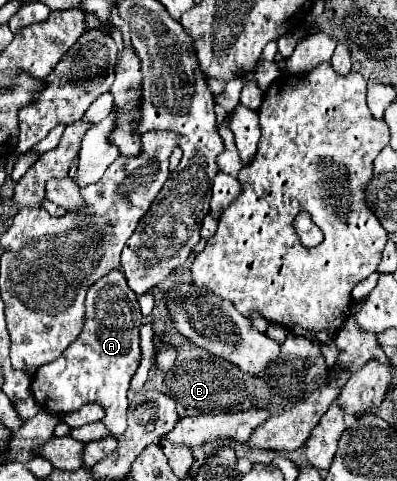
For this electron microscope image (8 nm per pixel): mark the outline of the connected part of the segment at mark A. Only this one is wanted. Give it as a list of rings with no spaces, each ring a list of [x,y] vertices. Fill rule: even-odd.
[[[115,269],[95,281],[87,291],[85,323],[79,339],[75,339],[75,343],[71,343],[59,359],[41,365],[33,375],[31,391],[41,409],[65,415],[87,403],[99,403],[105,409],[101,423],[107,427],[111,437],[123,435],[127,427],[127,389],[141,359],[141,319],[143,315],[139,311],[137,295],[127,287],[127,279],[123,279],[121,269]]]

